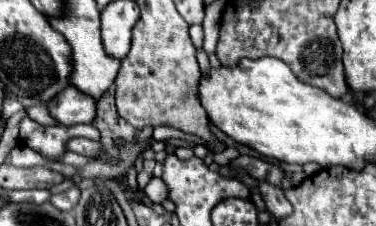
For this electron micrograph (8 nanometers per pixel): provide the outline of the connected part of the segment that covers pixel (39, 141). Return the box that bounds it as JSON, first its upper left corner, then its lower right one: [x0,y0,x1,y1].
[19,116,99,160]

